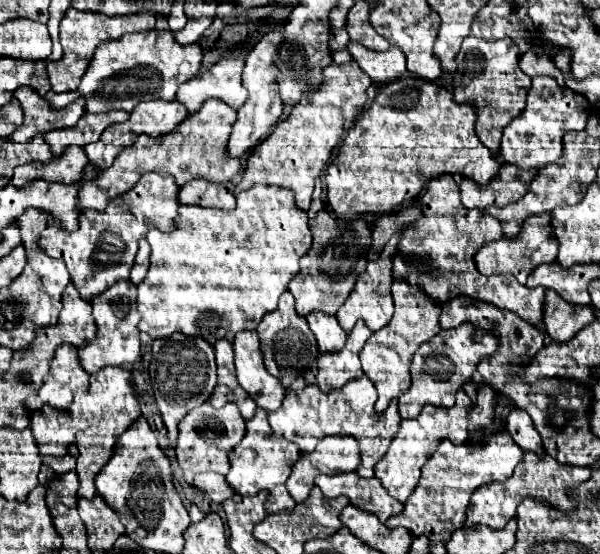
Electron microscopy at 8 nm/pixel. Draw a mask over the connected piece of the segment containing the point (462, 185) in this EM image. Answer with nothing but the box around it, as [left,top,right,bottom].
[459,178,515,208]

